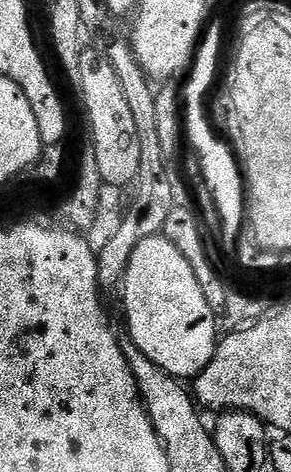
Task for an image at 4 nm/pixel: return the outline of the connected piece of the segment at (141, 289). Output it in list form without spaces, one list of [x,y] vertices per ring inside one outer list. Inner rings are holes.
[[[162,234],[141,241],[128,260],[127,272],[121,281],[122,288],[123,308],[127,311],[126,331],[130,332],[133,342],[150,362],[183,382],[190,381],[203,372],[205,366],[209,366],[217,343],[217,313],[207,305],[205,294],[201,294],[201,286],[197,286],[197,274],[193,274],[193,266],[185,262],[181,250],[177,250],[173,242],[166,240]]]

